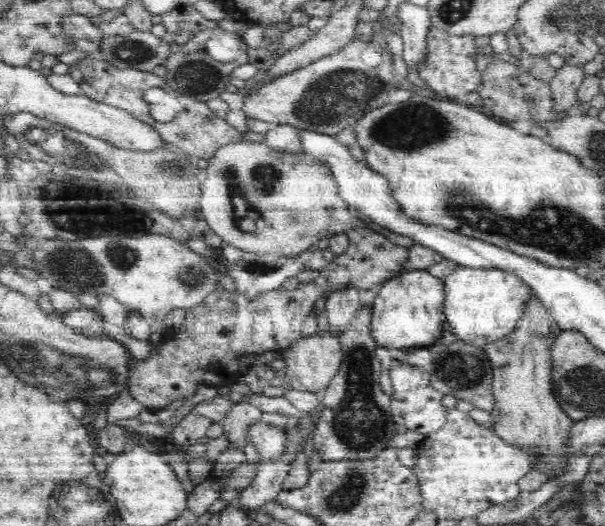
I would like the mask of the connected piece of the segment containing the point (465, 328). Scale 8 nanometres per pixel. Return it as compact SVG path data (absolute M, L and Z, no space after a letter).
M459 265L444 281L444 322L458 339L484 347L512 332L522 318L526 300L535 292L519 276L499 268L472 268Z

